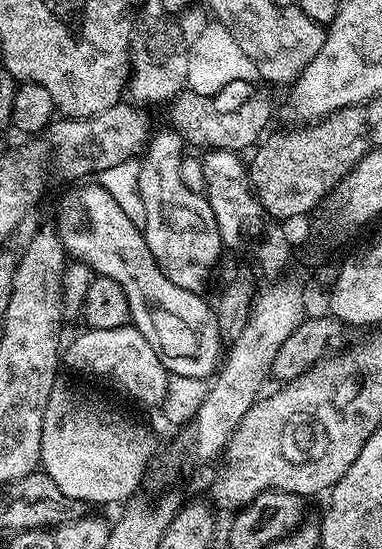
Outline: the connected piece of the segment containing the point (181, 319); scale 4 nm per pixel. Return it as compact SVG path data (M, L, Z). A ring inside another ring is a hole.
M88 181L83 185L76 185L73 191L68 191L64 195L64 200L60 203L60 212L56 215L56 223L54 222L55 230L60 232L60 240L64 246L65 252L73 260L85 263L92 267L93 271L99 273L106 278L112 278L118 287L122 289L122 293L126 297L126 305L128 306L128 317L131 326L138 329L138 333L142 333L142 337L146 337L146 341L150 341L150 345L154 349L154 353L158 353L158 357L162 361L162 365L167 369L169 376L179 377L180 379L188 380L207 380L209 377L216 374L222 362L222 347L220 351L220 343L222 344L222 336L220 334L220 326L216 320L216 312L213 304L207 303L203 298L205 297L199 291L191 291L190 289L182 289L182 285L174 285L174 281L170 281L166 277L166 273L162 273L162 269L158 265L158 261L154 261L154 253L150 253L150 245L146 245L144 240L143 230L137 224L130 221L130 217L126 217L126 213L122 213L122 207L114 201L114 197L110 197L110 193L106 193L104 187L99 183L92 183L96 181Z

